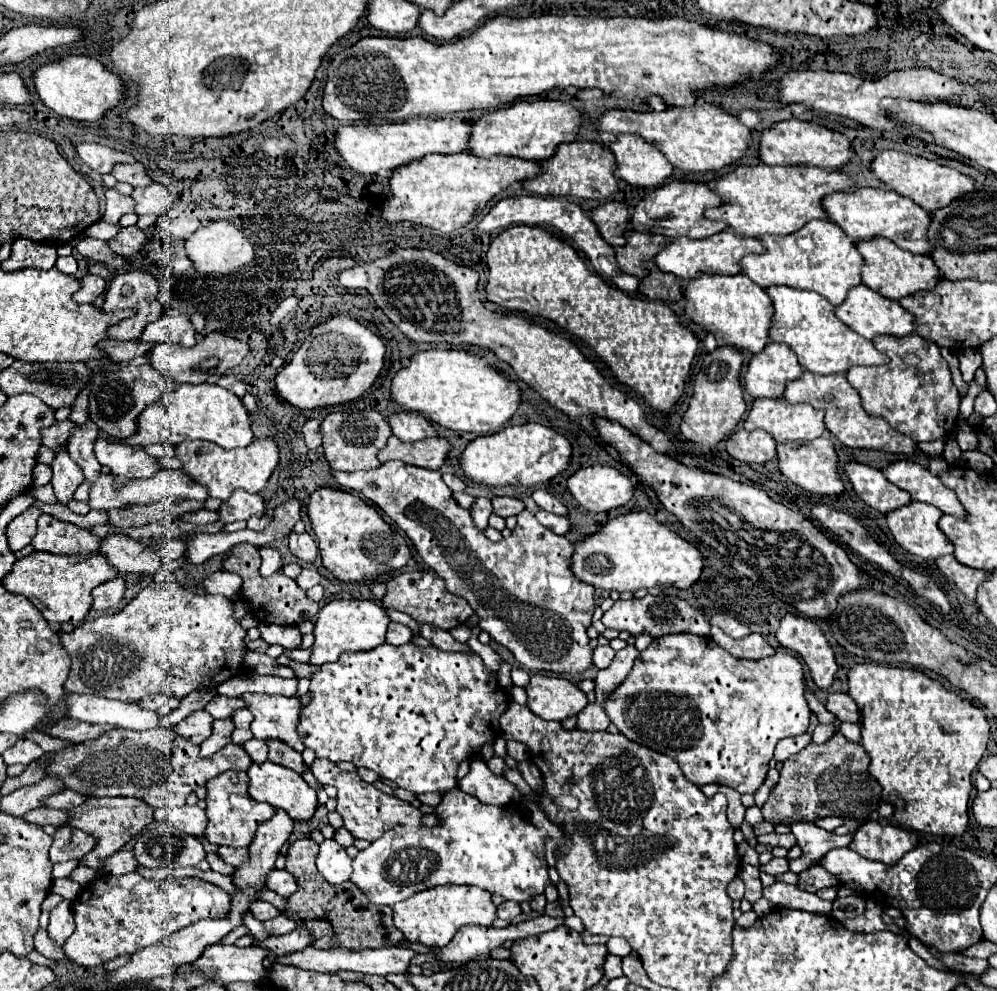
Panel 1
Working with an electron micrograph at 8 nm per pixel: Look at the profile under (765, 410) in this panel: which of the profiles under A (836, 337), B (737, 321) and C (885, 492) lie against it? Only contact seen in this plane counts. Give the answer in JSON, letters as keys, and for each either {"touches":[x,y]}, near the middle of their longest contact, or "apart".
{"A":"apart","B":"apart","C":"apart"}

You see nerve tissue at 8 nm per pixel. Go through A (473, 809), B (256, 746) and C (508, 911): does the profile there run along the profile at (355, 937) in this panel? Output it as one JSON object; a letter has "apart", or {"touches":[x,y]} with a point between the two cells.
{"A":{"touches":[367,897]},"B":"apart","C":"apart"}

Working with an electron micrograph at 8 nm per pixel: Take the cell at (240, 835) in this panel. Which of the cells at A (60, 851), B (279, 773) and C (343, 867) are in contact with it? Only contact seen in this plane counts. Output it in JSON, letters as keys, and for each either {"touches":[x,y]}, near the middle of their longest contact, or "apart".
{"A":"apart","B":{"touches":[254,799]},"C":"apart"}

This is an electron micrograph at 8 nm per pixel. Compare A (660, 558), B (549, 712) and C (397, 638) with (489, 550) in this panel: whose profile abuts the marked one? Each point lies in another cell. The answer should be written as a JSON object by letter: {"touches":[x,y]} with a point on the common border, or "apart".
{"A":{"touches":[576,575]},"B":{"touches":[540,672]},"C":"apart"}

